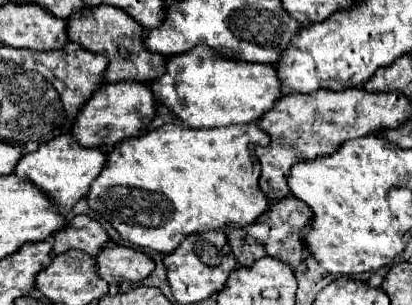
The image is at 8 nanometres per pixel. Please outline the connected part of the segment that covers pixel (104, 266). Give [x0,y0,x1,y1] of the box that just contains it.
[96,245,154,287]

